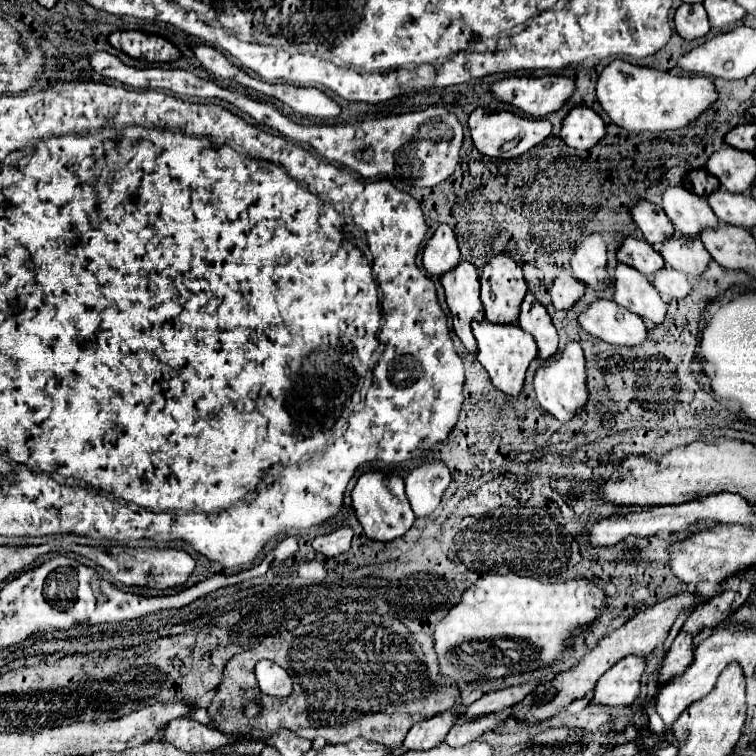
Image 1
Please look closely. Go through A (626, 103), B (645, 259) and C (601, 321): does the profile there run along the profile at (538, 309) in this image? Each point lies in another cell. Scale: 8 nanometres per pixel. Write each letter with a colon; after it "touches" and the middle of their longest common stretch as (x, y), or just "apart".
A: apart
B: apart
C: apart

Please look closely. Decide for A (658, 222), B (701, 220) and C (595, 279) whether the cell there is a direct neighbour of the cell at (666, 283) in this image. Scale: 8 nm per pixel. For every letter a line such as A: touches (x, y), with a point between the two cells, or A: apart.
A: apart
B: apart
C: apart

